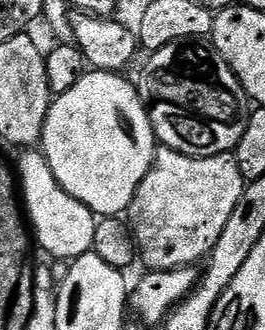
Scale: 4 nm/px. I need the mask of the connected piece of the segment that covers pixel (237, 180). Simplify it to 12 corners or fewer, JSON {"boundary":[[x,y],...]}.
{"boundary":[[158,147],[127,213],[144,267],[208,257],[244,194],[232,155]]}

